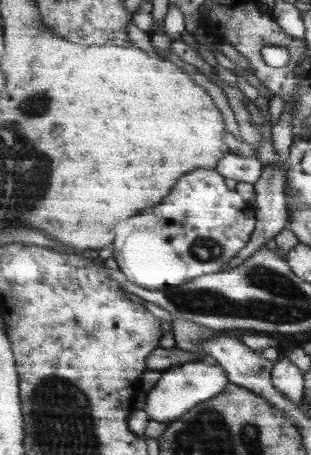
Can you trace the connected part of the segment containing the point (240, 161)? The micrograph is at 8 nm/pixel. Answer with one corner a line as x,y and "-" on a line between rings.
229,153
219,162
218,172
227,179
256,186
257,182
261,180
261,176
265,174
265,164
257,154
247,157

